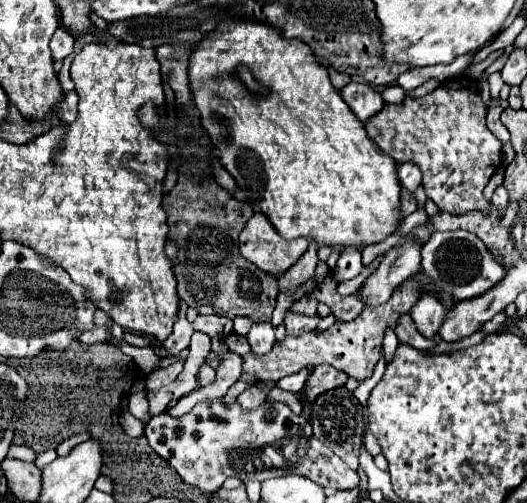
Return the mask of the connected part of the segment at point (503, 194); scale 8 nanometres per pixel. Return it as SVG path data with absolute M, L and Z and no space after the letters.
M501 184L501 186L497 186L497 190L493 192L493 198L491 198L491 204L493 206L497 206L501 212L505 210L505 206L507 206L507 202L509 202L509 196L507 196L507 190L505 190L505 186Z

